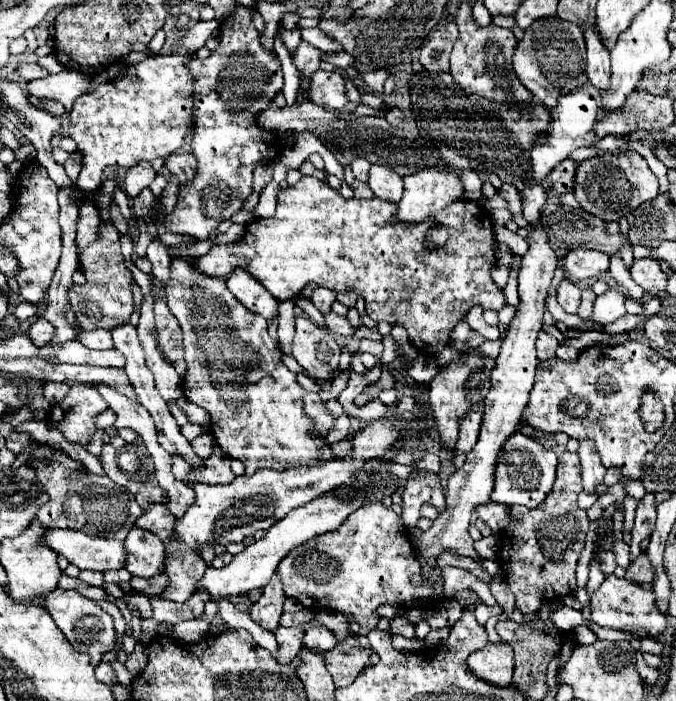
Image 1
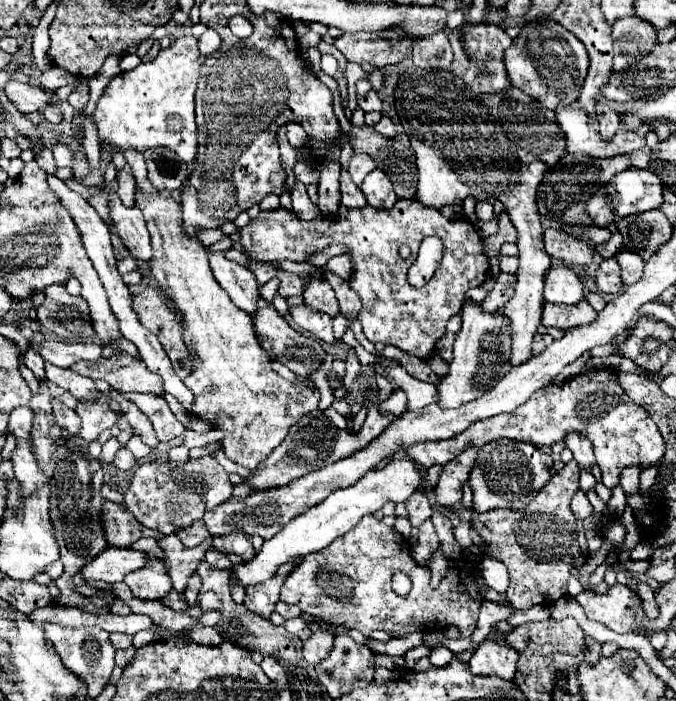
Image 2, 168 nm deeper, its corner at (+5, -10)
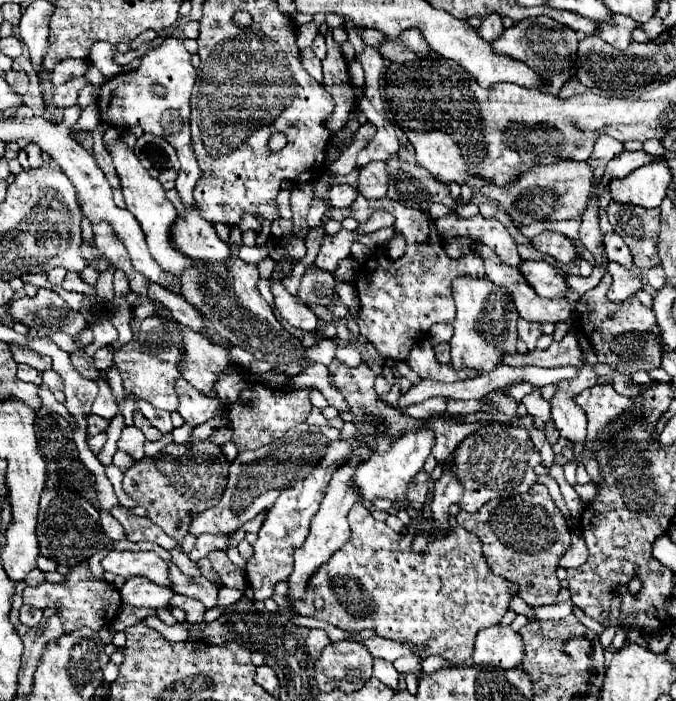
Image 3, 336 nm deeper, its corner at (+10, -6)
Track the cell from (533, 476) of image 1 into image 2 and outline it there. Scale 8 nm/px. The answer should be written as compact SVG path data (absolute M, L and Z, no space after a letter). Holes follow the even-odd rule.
M499 438L485 444L479 450L475 466L469 474L469 486L473 490L473 510L487 512L491 508L515 508L527 506L535 494L555 474L553 458L541 452L529 442L517 442L511 438Z

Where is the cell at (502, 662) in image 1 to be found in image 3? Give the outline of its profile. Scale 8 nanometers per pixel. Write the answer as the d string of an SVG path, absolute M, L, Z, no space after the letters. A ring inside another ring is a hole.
M500 624L484 628L476 636L472 662L474 664L490 664L498 668L514 668L522 662L524 642L518 632L510 626L502 628Z

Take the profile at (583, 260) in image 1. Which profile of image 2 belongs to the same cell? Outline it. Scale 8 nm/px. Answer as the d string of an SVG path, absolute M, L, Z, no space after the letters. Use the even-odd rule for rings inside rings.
M609 258L609 260L603 260L599 264L599 270L595 272L595 284L601 292L605 294L619 294L621 288L623 288L623 282L621 282L621 268L617 264L615 258Z

